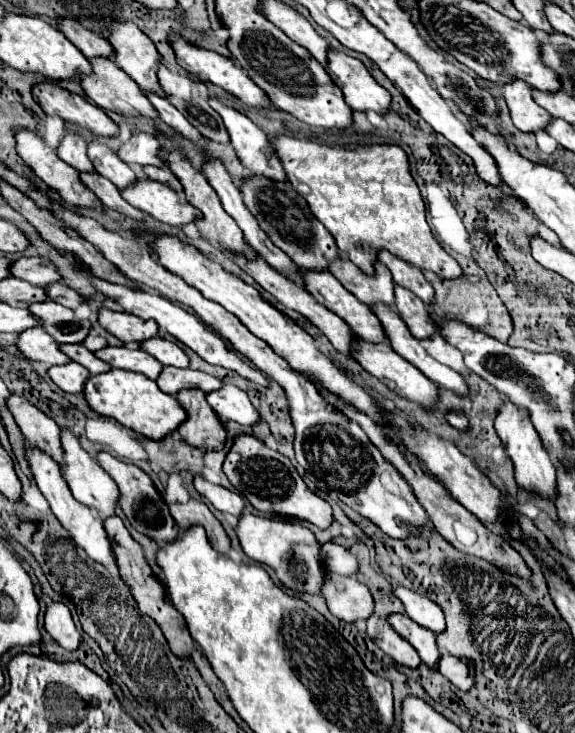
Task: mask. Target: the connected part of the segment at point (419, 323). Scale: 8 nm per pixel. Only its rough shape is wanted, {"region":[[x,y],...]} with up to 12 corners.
{"region":[[396,286],[396,312],[418,340],[438,330],[426,304]]}

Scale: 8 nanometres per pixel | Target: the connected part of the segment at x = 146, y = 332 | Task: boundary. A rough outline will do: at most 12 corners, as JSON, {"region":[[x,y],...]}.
{"region":[[100,308],[98,322],[122,342],[158,336],[158,324]]}

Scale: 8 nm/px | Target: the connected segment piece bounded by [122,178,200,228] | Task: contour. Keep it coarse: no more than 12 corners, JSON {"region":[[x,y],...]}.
{"region":[[148,178],[122,196],[168,226],[200,220],[184,196]]}

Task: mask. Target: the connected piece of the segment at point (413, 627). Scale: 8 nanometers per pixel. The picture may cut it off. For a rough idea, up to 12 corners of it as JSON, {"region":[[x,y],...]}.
{"region":[[388,614],[388,624],[420,658],[436,668],[434,634],[406,614]]}

